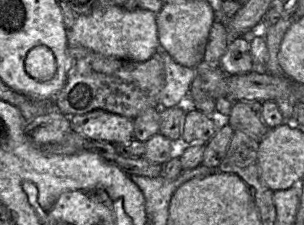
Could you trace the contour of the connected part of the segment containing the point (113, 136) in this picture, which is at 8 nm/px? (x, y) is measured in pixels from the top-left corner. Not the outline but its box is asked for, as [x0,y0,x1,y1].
[70,109,134,144]

